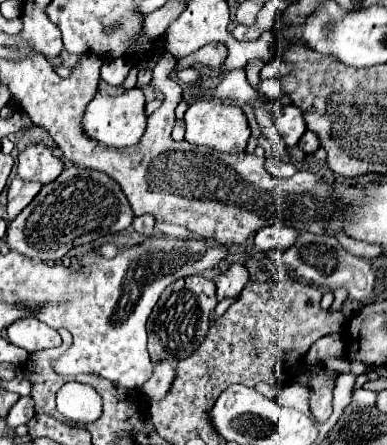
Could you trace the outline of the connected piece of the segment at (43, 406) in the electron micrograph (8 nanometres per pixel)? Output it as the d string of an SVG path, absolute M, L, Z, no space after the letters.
M59 329L59 335L62 338L61 347L57 349L45 349L33 353L33 365L27 363L27 367L33 371L31 375L31 383L33 383L33 401L35 401L35 413L47 413L51 417L61 417L55 409L55 393L57 387L61 387L63 383L71 381L69 377L57 375L53 371L53 359L57 359L63 351L67 351L73 343L72 335L67 329Z

